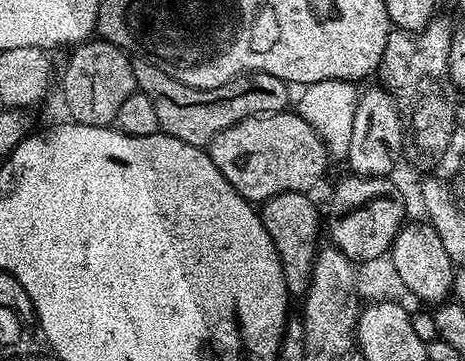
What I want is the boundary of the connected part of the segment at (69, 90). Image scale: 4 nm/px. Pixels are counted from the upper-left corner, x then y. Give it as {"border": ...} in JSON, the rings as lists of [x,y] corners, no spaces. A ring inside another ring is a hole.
{"border":[[[85,40],[72,52],[64,66],[64,102],[68,105],[67,117],[87,126],[112,126],[118,116],[118,108],[125,102],[126,96],[137,93],[136,77],[132,71],[133,59],[114,43],[103,40]]]}

